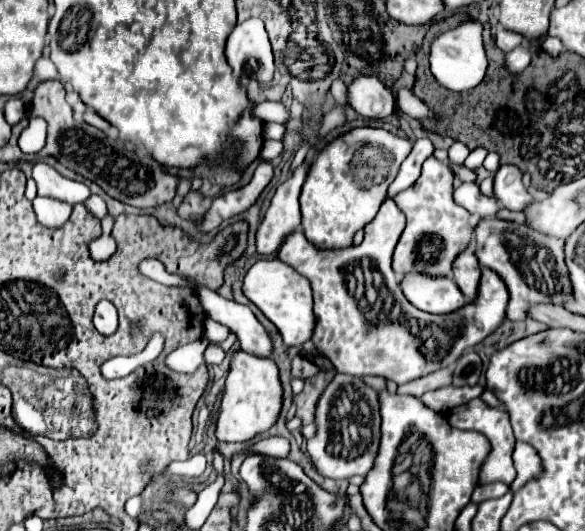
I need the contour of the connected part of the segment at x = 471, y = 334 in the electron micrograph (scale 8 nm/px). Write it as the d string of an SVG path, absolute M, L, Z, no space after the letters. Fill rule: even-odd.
M386 200L380 206L376 218L364 228L364 240L358 246L348 246L348 248L342 248L342 250L320 250L312 242L306 240L302 230L296 230L296 234L292 234L282 244L282 248L278 252L278 258L282 262L290 264L296 272L300 272L312 284L314 314L316 314L316 328L314 328L312 342L314 342L316 350L322 356L326 356L336 366L338 372L360 374L360 376L382 376L386 380L396 382L398 386L406 384L406 382L412 382L416 378L422 378L426 374L432 374L432 372L436 372L440 368L452 366L464 354L466 348L472 348L472 346L480 344L486 336L490 336L506 320L506 304L508 304L508 288L506 288L506 284L502 284L502 280L500 280L500 276L496 276L496 272L492 272L488 268L482 268L482 278L480 278L478 294L476 294L476 298L472 302L466 302L462 308L458 308L458 310L454 310L450 314L436 316L436 314L428 314L428 312L422 312L416 306L412 306L404 298L404 294L402 294L402 290L400 290L400 286L398 286L398 282L394 278L394 270L392 270L392 252L394 252L394 248L398 244L398 238L400 238L402 230L404 230L404 214L394 204L394 200ZM344 252L368 252L368 258L382 272L384 284L390 288L390 292L394 294L394 300L402 308L402 318L398 322L380 320L378 324L370 324L364 318L362 310L358 308L354 296L350 296L348 286L346 286L346 278L344 278Z

